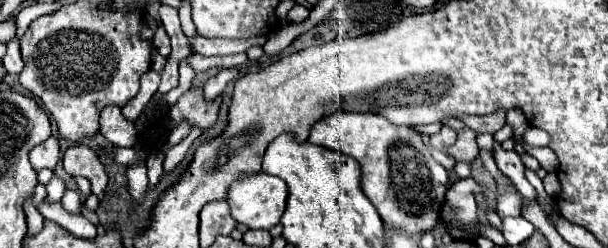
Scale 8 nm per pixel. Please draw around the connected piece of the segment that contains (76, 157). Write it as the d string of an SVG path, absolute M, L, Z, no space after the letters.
M75 144L75 146L67 148L63 154L63 168L71 176L77 176L77 174L85 176L91 182L91 190L99 196L99 200L103 200L103 190L109 182L109 176L95 150L91 150L85 144L81 144L81 146Z

